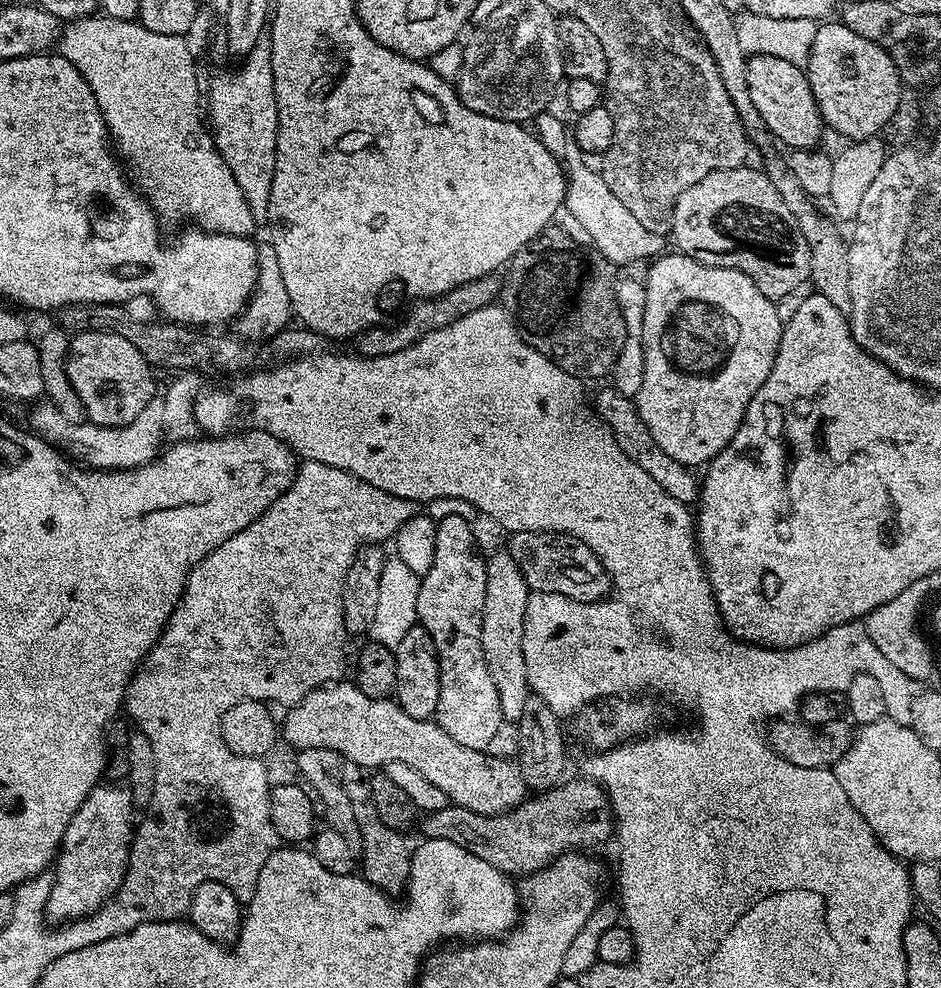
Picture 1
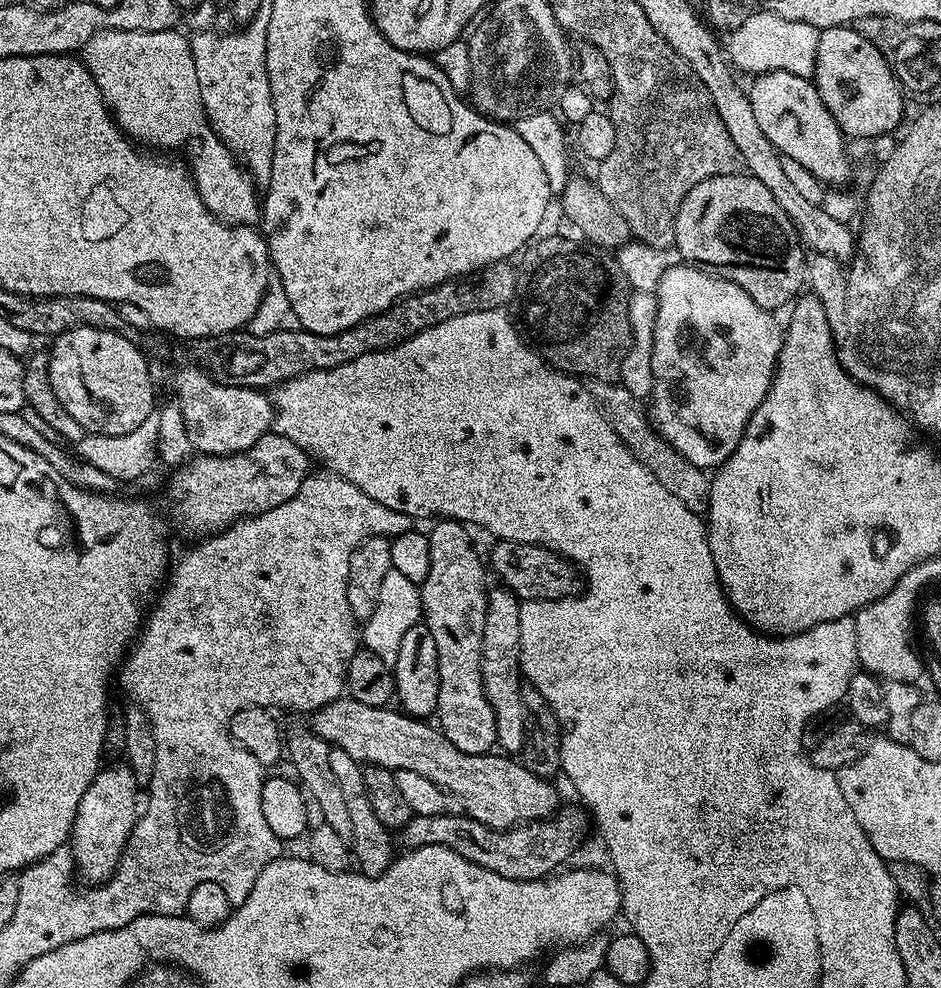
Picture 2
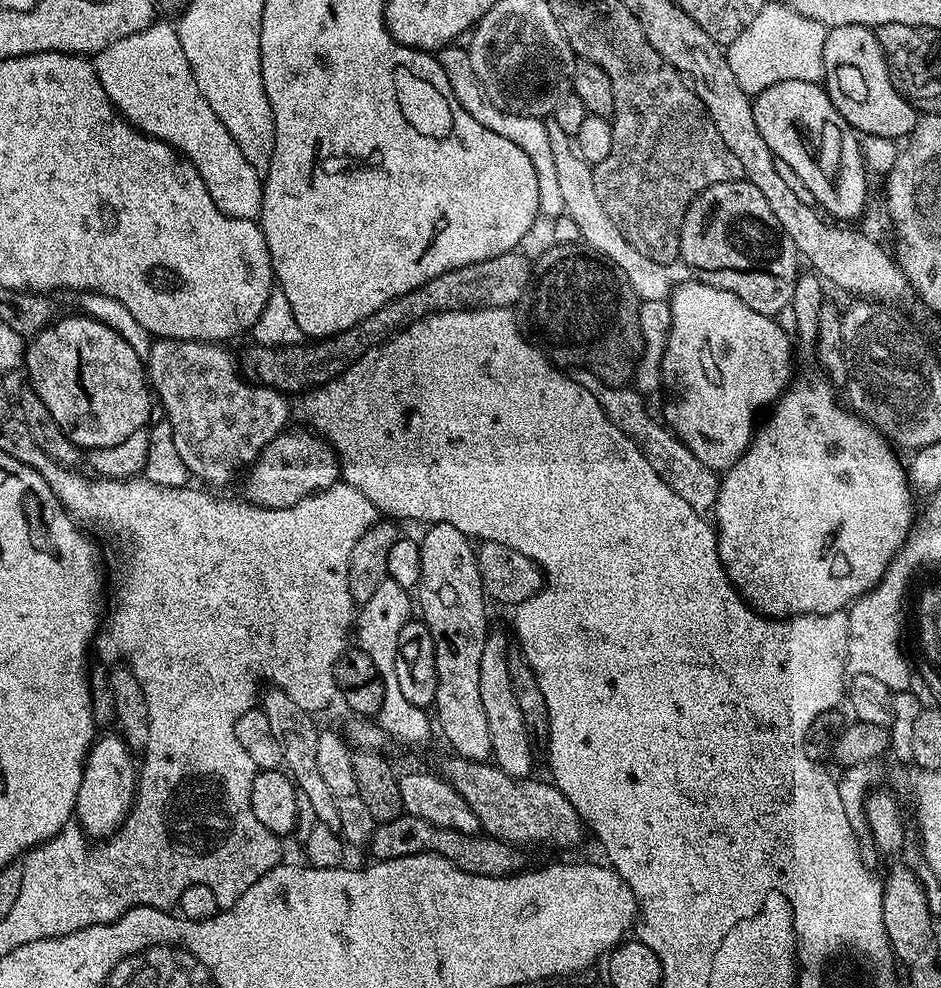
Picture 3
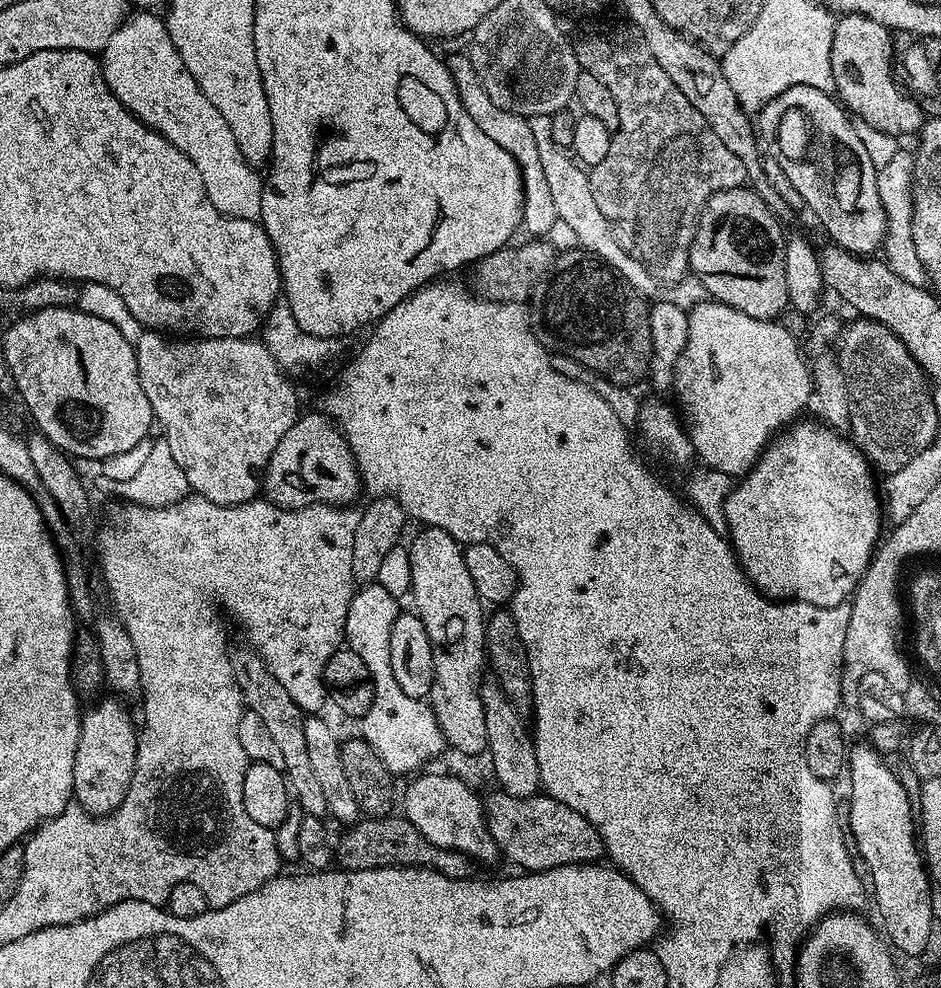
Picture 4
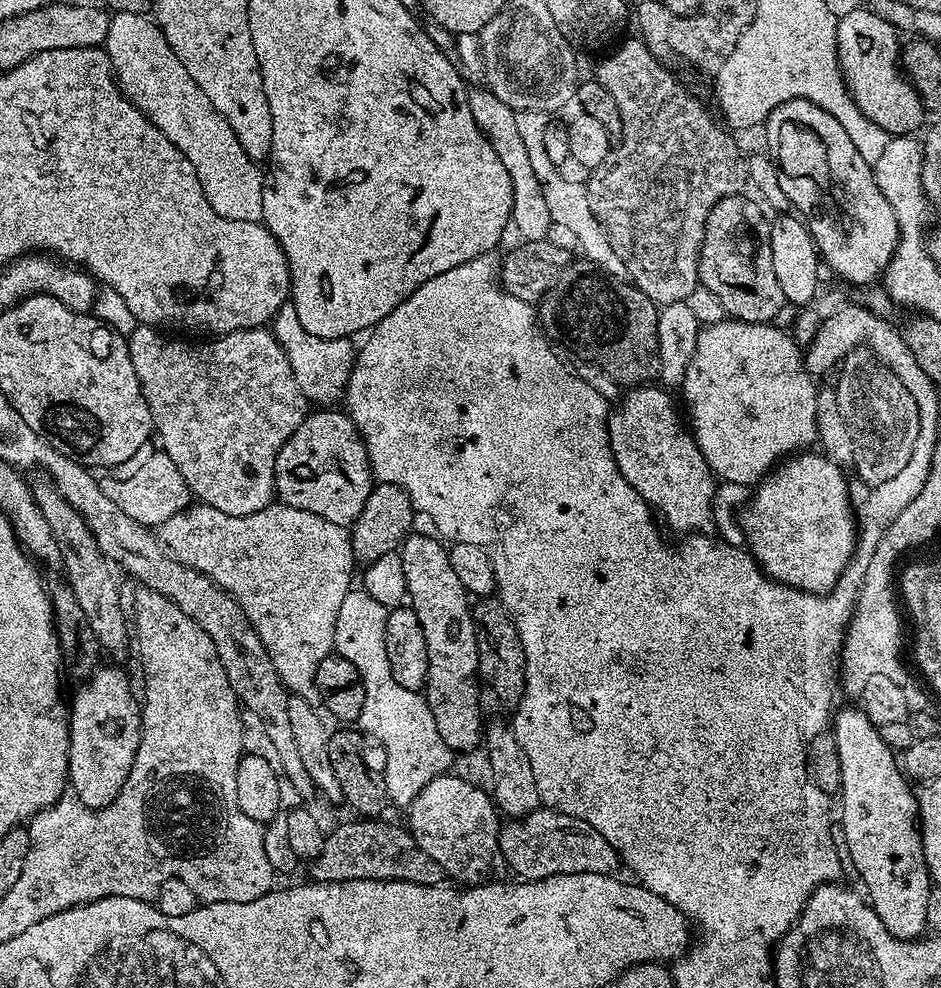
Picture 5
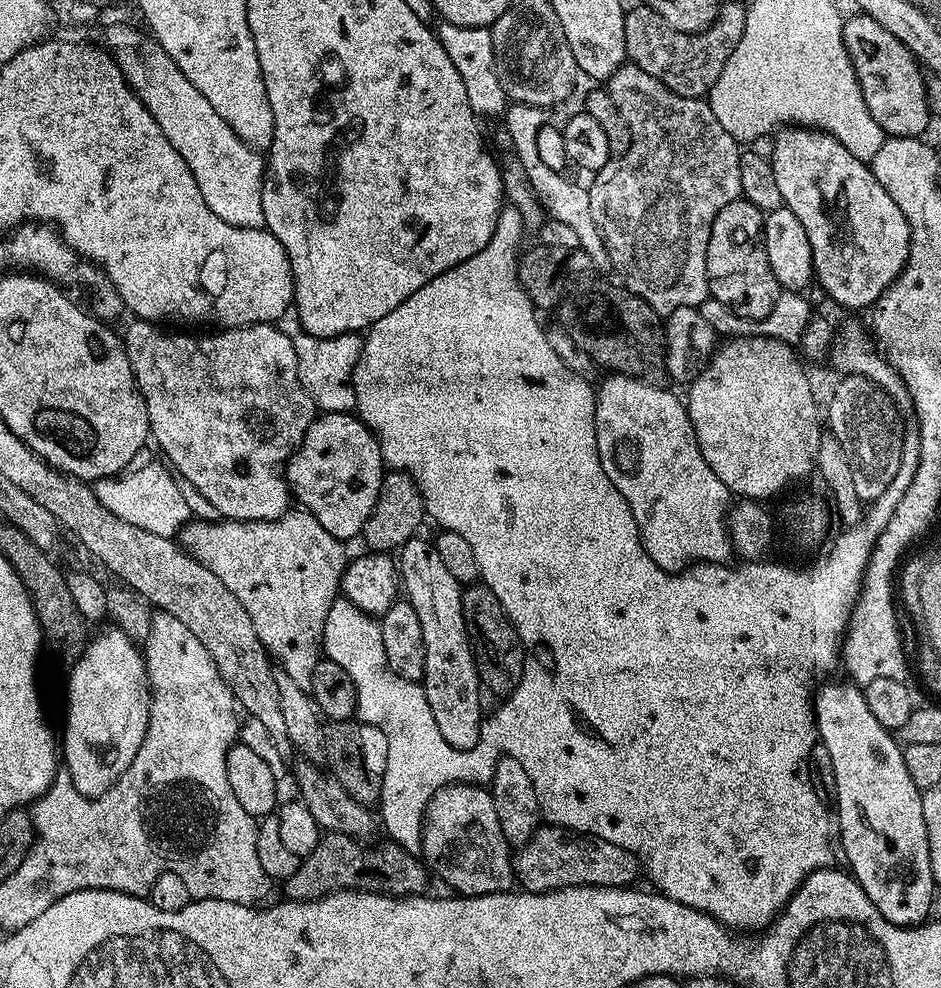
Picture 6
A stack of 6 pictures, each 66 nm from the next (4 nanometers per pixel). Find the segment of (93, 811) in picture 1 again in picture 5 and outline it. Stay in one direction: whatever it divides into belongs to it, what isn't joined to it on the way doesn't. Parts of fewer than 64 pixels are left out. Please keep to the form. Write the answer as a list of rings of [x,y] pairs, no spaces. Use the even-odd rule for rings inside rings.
[[[100,666],[70,696],[68,729],[68,784],[74,795],[86,806],[105,808],[118,798],[140,741],[141,701],[132,693],[128,676],[120,668]]]

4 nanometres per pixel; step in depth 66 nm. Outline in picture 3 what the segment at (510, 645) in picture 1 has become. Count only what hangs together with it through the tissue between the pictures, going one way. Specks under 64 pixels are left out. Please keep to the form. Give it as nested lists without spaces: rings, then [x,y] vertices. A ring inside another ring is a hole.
[[[496,630],[489,631],[482,650],[482,666],[478,670],[478,691],[482,698],[482,710],[486,710],[486,722],[490,726],[491,759],[496,767],[501,768],[506,774],[510,774],[516,780],[523,780],[533,775],[534,736],[522,714],[522,706],[518,706],[514,682],[510,682],[509,655],[507,638]]]

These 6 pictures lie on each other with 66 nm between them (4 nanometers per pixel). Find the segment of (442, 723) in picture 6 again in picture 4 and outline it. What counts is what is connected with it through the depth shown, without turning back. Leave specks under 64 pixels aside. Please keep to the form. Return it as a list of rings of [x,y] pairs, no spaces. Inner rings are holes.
[[[441,528],[419,529],[421,532],[407,545],[412,584],[410,596],[416,599],[414,611],[422,618],[430,646],[434,650],[434,686],[430,697],[430,707],[436,715],[436,727],[449,749],[461,752],[464,756],[476,756],[488,746],[486,736],[486,714],[482,710],[480,685],[486,673],[486,645],[484,643],[484,625],[486,623],[485,605],[474,588],[474,578],[466,570],[466,558],[461,541],[456,540]]]

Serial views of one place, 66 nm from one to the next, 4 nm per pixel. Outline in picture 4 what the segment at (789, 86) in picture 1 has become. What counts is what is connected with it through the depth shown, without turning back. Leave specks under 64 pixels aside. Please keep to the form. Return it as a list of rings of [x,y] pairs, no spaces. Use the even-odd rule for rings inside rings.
[[[792,86],[764,105],[758,113],[758,119],[759,135],[763,139],[765,136],[781,152],[776,151],[789,184],[804,199],[804,208],[820,219],[825,234],[832,239],[829,241],[835,247],[845,248],[858,257],[871,257],[875,253],[872,251],[875,248],[877,251],[883,245],[886,214],[882,210],[882,198],[878,198],[877,168],[874,162],[870,162],[870,154],[866,154],[866,146],[862,146],[849,113],[829,93],[814,86]]]

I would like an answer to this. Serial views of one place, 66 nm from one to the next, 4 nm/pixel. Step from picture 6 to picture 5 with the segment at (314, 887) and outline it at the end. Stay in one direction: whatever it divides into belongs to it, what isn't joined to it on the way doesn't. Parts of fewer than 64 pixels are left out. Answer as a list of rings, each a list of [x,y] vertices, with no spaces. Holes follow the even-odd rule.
[[[352,818],[349,824],[340,824],[333,832],[329,831],[324,838],[322,850],[312,861],[311,879],[316,882],[338,882],[339,880],[409,880],[419,884],[439,884],[446,873],[430,854],[418,846],[403,823],[391,824],[388,818]]]

